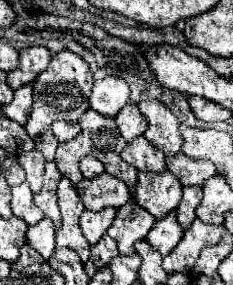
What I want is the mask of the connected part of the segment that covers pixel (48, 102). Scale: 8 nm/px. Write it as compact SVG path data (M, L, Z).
M60 51L52 57L50 65L36 77L36 81L32 83L34 87L34 107L32 113L28 117L26 123L26 131L28 135L32 135L36 149L46 157L46 161L54 161L54 153L56 153L56 137L52 133L52 123L56 119L66 119L66 121L76 121L82 113L86 113L90 109L88 105L88 97L92 91L92 69L88 67L88 63L72 53L72 51Z

